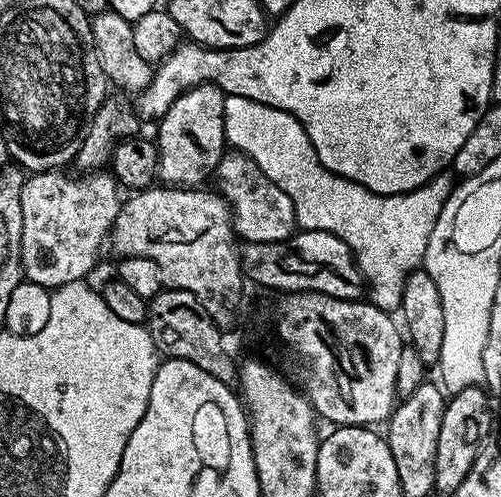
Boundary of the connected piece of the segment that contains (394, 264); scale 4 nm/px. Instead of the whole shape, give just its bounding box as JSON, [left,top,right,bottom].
[224,96,455,310]

